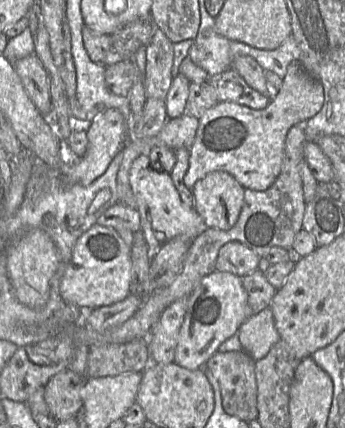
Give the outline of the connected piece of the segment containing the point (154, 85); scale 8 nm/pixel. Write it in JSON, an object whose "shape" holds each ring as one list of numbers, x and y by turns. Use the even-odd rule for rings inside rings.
{"shape":[[157,27,151,42,146,46,144,85,146,96,165,101,173,81,174,43]]}

